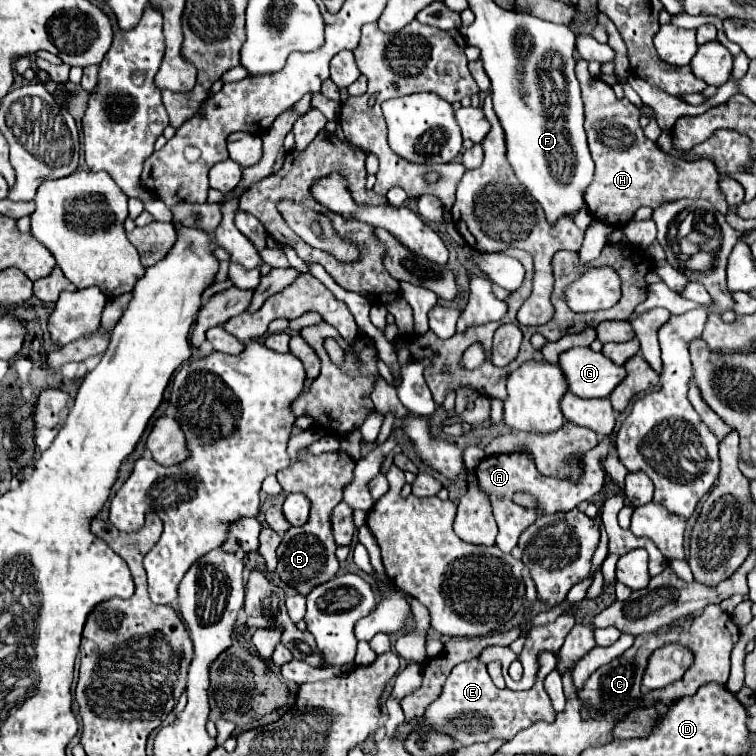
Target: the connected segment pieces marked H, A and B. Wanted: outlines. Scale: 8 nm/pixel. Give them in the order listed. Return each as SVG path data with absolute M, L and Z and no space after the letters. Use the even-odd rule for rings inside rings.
M577 59L575 69L585 103L589 151L595 161L595 179L585 189L585 203L595 219L605 219L613 227L621 227L633 219L639 207L647 205L655 209L665 201L677 199L707 199L721 213L729 211L725 195L719 189L721 177L711 161L683 161L663 153L645 137L639 125L639 109L631 101L617 99L611 85L591 77L583 59Z
M615 433L607 435L605 439L599 441L599 445L595 449L591 449L589 453L583 455L583 465L585 465L585 473L583 479L579 481L579 485L571 483L571 481L563 481L563 479L555 479L555 477L545 477L535 469L535 461L531 455L525 453L505 453L505 455L491 455L485 457L477 469L475 475L479 479L479 489L491 499L491 507L493 507L493 515L495 521L499 525L499 535L497 535L497 547L503 549L505 553L511 553L513 547L517 545L521 533L533 525L533 521L537 521L537 517L545 515L545 513L559 513L559 511L571 511L575 509L579 503L589 501L595 493L601 491L603 487L603 471L601 471L601 457L607 457L607 453L615 447ZM515 493L529 493L531 497L535 497L537 507L535 509L525 509L521 505L517 505L513 501Z
M335 451L335 453L321 453L321 455L301 453L299 461L293 467L287 467L277 473L277 479L287 494L291 491L303 493L311 501L309 521L303 527L293 527L283 535L283 541L277 547L279 563L275 569L279 579L285 581L303 597L307 597L309 591L317 587L317 583L325 583L337 575L339 559L335 557L337 545L331 535L331 511L341 501L343 485L347 485L353 479L353 469L355 469L355 461L347 453Z

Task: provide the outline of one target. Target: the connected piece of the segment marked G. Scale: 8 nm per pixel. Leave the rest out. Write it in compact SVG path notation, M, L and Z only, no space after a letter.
M573 347L569 351L563 351L559 355L559 367L565 375L567 381L567 389L583 399L589 397L609 397L609 393L625 379L625 369L621 365L615 365L613 361L609 361L607 357L603 357L603 353L595 353L589 347Z

